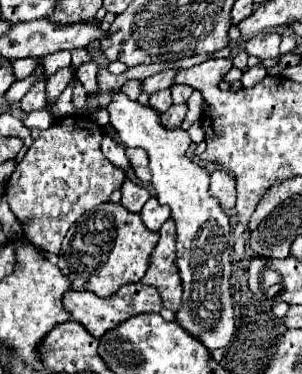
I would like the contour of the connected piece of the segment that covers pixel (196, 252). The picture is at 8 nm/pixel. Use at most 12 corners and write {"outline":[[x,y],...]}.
{"outline":[[110,93],[176,221],[176,321],[208,351],[234,335],[230,221],[184,129]]}

